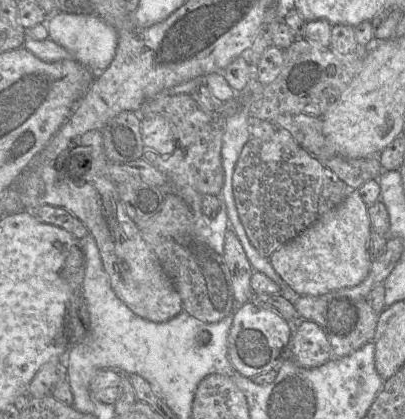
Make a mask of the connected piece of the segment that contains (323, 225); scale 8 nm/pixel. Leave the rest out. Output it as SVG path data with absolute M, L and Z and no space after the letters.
M352 190L344 201L334 207L294 239L276 250L269 258L275 272L298 295L320 296L331 291L360 284L369 274L371 257L369 240L371 225L368 206L359 190Z

